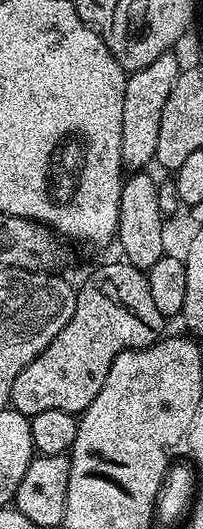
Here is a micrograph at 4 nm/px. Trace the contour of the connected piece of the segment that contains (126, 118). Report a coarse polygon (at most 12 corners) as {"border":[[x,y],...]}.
{"border":[[174,53],[127,75],[124,168],[152,166],[161,109],[180,73]]}

